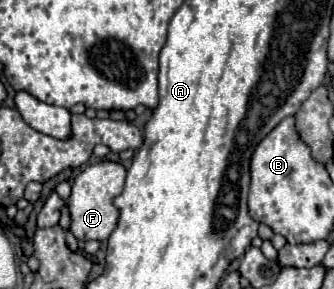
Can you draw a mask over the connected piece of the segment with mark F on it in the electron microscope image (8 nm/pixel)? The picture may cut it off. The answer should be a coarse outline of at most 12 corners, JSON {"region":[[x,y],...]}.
{"region":[[86,166],[66,200],[76,240],[108,240],[126,168]]}

